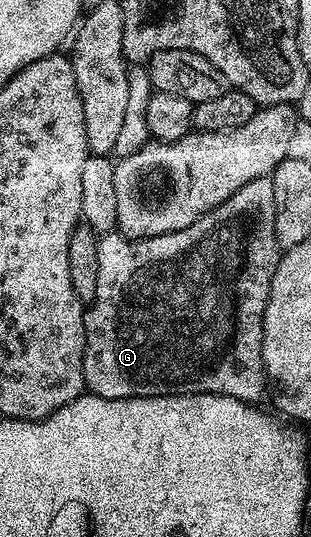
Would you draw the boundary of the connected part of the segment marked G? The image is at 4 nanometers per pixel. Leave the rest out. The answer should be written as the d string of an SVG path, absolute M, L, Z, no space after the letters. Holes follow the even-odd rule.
M270 177L258 178L245 188L241 188L225 204L210 210L201 220L189 224L189 228L181 228L177 232L169 232L152 238L130 239L125 234L112 232L99 238L97 248L97 292L95 301L90 304L85 314L87 343L83 357L83 384L90 393L102 398L148 398L149 396L165 396L166 394L220 394L233 396L242 402L258 403L259 397L269 390L267 369L263 363L263 317L269 300L269 292L273 284L275 269L281 257L281 247L275 235L275 201L273 200L273 184ZM235 262L239 262L239 278L235 278ZM171 314L191 314L191 318L183 318L183 322L191 322L183 334L175 334L171 338ZM155 342L163 346L171 346L171 342L183 342L183 346L191 346L187 350L187 358L155 358Z

